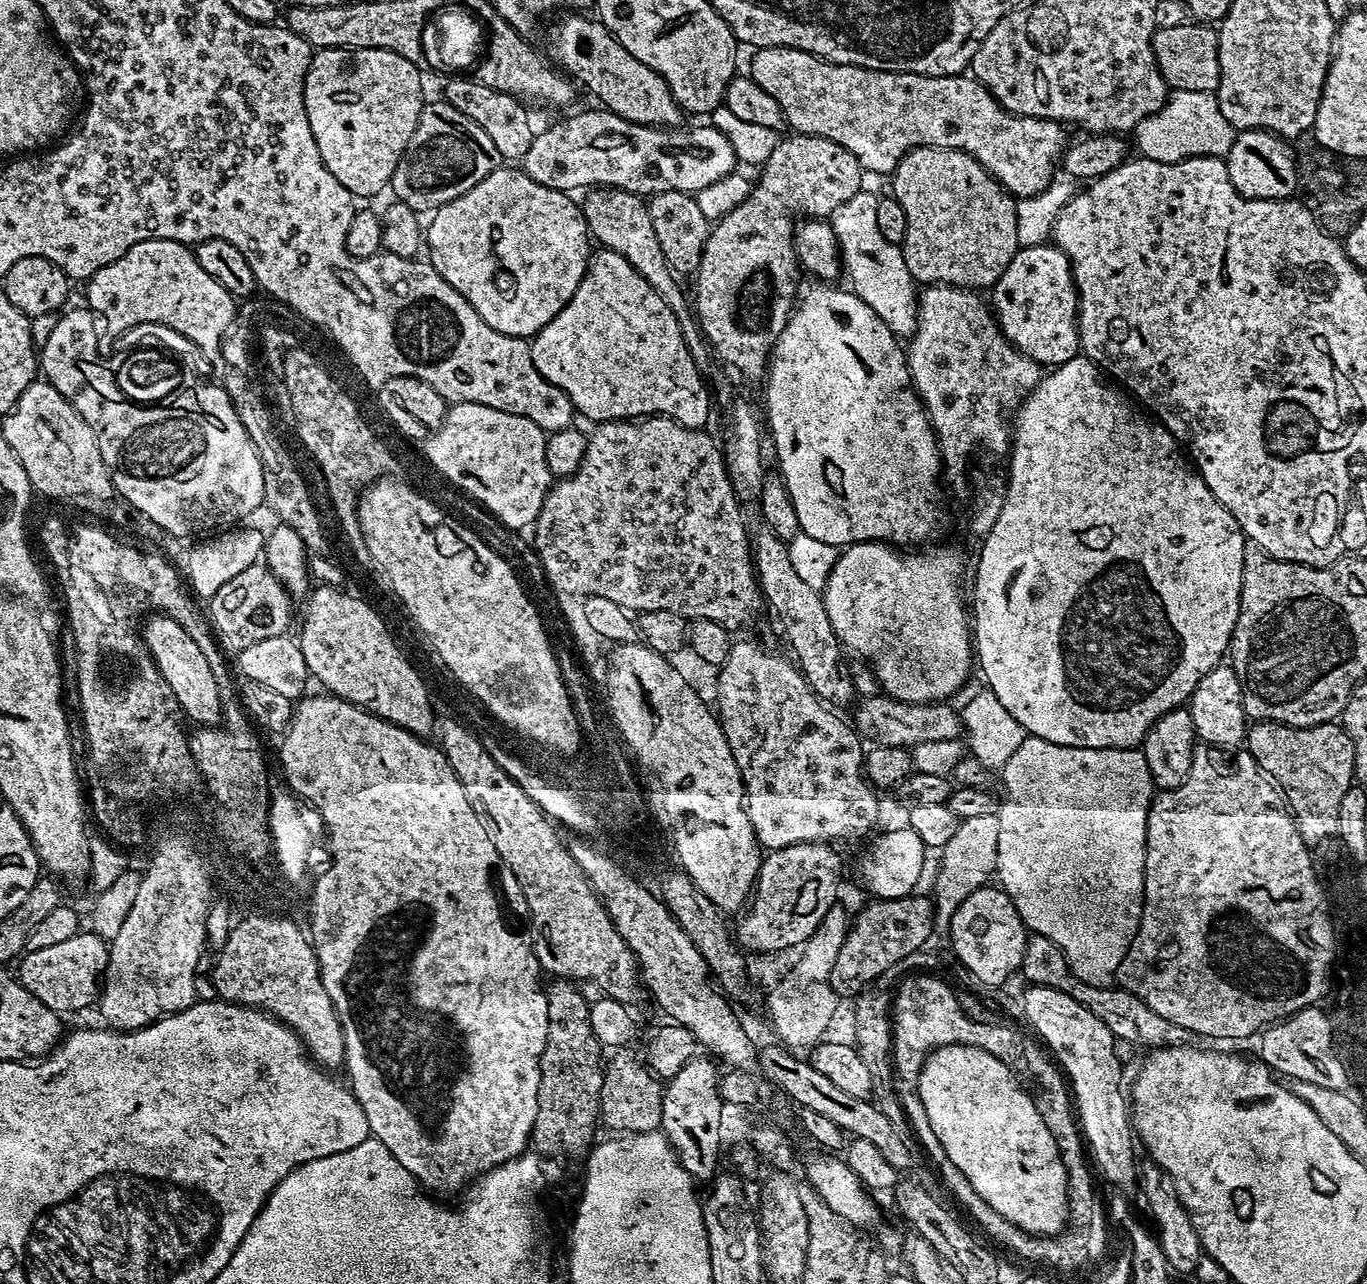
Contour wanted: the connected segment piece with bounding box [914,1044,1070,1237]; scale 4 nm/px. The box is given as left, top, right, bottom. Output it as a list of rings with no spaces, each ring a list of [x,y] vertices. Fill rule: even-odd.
[[[951,1044],[950,1046],[937,1048],[935,1052],[928,1053],[928,1057],[924,1059],[924,1065],[920,1067],[920,1076],[916,1079],[914,1085],[917,1093],[920,1095],[922,1106],[925,1107],[926,1116],[929,1119],[931,1129],[934,1130],[935,1137],[938,1138],[938,1141],[942,1142],[942,1146],[945,1147],[954,1165],[958,1166],[966,1178],[970,1180],[970,1184],[974,1186],[974,1190],[976,1190],[998,1214],[1002,1214],[1002,1218],[1008,1219],[1024,1232],[1029,1232],[1035,1237],[1054,1236],[1065,1230],[1070,1217],[1067,1174],[1062,1158],[1060,1157],[1058,1146],[1054,1142],[1050,1130],[1046,1130],[1046,1122],[1042,1122],[1042,1114],[1038,1114],[1035,1099],[1030,1095],[1030,1092],[1027,1092],[1027,1090],[1016,1081],[1016,1076],[1017,1073],[1009,1068],[1007,1064],[1003,1064],[1001,1060],[994,1058],[994,1054],[990,1054],[978,1046]]]

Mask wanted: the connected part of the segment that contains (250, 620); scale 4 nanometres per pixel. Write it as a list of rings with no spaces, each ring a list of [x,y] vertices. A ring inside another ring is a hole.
[[[257,562],[242,570],[242,574],[230,578],[230,582],[207,601],[206,616],[221,649],[228,654],[239,654],[263,639],[285,635],[289,631],[291,603],[282,582],[263,563]]]

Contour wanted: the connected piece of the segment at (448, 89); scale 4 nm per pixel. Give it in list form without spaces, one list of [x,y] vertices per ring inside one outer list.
[[[452,78],[442,92],[443,99],[447,100],[454,110],[462,110],[470,122],[478,122],[498,150],[501,158],[508,162],[523,161],[526,150],[530,150],[530,142],[534,135],[532,120],[528,117],[528,112],[523,108],[521,101],[517,97],[494,90],[490,86],[482,86],[470,78]]]

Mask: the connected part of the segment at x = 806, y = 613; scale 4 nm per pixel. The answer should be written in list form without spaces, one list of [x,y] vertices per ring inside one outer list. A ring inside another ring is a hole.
[[[761,529],[760,532],[752,540],[753,567],[756,570],[758,588],[763,599],[764,596],[768,599],[773,614],[780,619],[780,624],[784,627],[784,636],[792,647],[791,655],[796,667],[812,687],[812,692],[825,704],[851,705],[856,688],[852,685],[852,676],[848,673],[847,666],[840,664],[842,645],[830,626],[823,595],[802,582],[801,575],[791,564],[787,543],[768,529]]]

